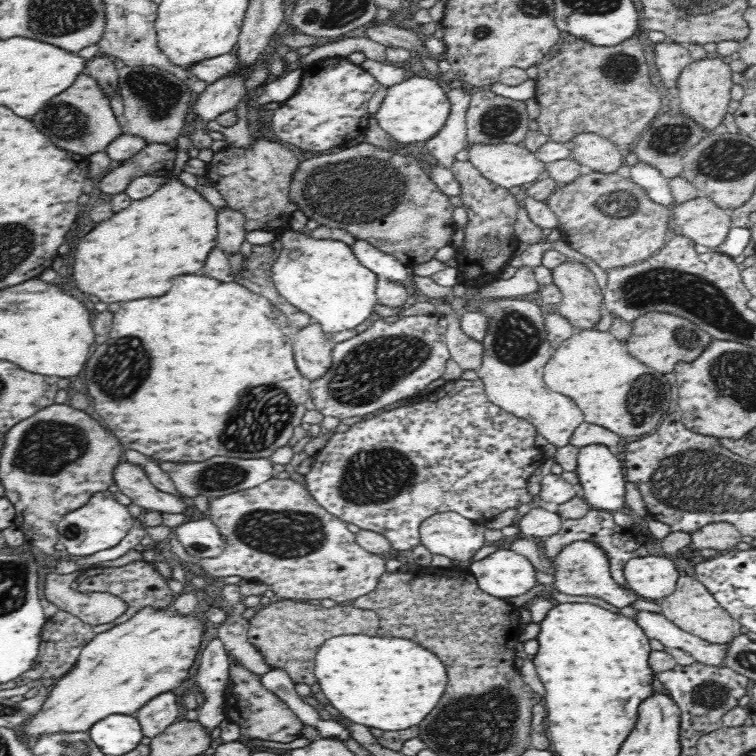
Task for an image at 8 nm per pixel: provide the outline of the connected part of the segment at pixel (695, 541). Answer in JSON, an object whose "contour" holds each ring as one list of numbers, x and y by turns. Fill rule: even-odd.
{"contour":[[711,522,691,534,692,544,699,549,732,550,740,541,740,532,730,522]]}

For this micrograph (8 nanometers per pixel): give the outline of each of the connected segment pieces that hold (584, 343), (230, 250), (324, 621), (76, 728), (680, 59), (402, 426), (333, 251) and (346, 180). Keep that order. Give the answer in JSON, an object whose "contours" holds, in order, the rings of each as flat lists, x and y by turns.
{"contours":[[[608,331,576,332,555,350,544,366,543,376,547,389,570,397,583,412,586,422,603,426,619,437,640,436,656,430,660,420,666,415,672,396,666,376,632,358,625,344]],[[230,207,217,209,218,244,217,247,228,256,239,252,240,245,244,242,245,218,240,211]],[[282,599,264,605,249,619,247,638,272,669,288,672,294,684,303,682,310,686,317,681,314,666,320,645,329,638,346,634,376,636,379,626,379,618,373,610,341,604,325,608,307,601]],[[172,605,159,609,147,606,126,622,109,628,106,632,96,634,82,648,74,668,58,679,46,696,44,704,28,722,24,722,21,729,18,729,19,732,26,736,38,737,58,731,86,733,93,724,110,714,133,715,154,696,164,694,164,692,174,692,188,678,188,670,194,664,200,642,202,642,202,635,209,626,204,617,198,616,195,612,186,616,180,615]],[[672,40,654,44,654,60,665,91,677,86,682,69,693,61,687,47]],[[461,380,445,382,444,386,430,393,424,400,413,405,403,405,392,410,384,411,370,419,359,421,353,424,345,432,335,432,325,448,318,451,314,456,314,462,310,467,310,472,302,478,305,479,305,486,322,508,330,514,337,516,344,522,356,524,362,530,373,530,378,534,383,534,391,544,391,548,396,550,410,550,420,544,420,524,430,518,430,516,442,512,456,512,464,518,469,518,482,524,494,519,504,510,517,508,520,504,532,504,532,497,528,494,528,478,534,474,546,461,541,448,536,446,534,436,537,430,534,425,527,420,518,418,512,413,505,412,499,406,488,400,484,384,479,380]],[[293,230,285,231,279,237,281,250,271,266,271,277,285,300,310,314,324,333,353,330,364,321,368,322,378,303,378,276,362,264,356,264,356,256,348,244,334,239,315,239]],[[366,142,353,147,342,146,338,153,321,154,300,162,293,173,288,195,309,219,317,220,320,225,344,228,412,268,432,260,439,248,448,245,456,226,452,219,454,205,449,196,430,179,416,158]]]}

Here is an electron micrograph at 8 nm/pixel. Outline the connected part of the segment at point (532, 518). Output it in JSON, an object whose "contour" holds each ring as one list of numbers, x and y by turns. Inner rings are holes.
{"contour":[[533,507,518,522,519,532,527,538,546,538,561,529,562,517,542,507]]}

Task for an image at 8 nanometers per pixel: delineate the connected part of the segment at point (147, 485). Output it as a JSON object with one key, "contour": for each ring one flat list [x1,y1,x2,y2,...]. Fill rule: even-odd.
{"contour":[[130,462,118,463,113,470,115,484,122,494,131,498,131,502,148,510,160,513,183,513,186,510,185,499,158,490,146,475,144,468]]}

